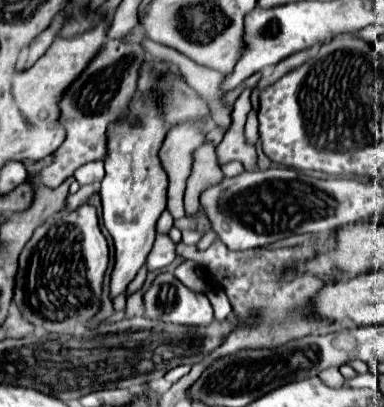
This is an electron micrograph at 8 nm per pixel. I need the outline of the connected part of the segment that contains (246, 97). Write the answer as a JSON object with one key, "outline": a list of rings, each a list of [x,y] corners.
{"outline":[[[244,88],[240,92],[240,96],[236,98],[234,102],[234,112],[232,112],[232,128],[224,134],[220,146],[216,148],[218,150],[218,166],[222,168],[224,164],[232,162],[232,160],[238,160],[244,164],[246,170],[254,170],[256,168],[256,148],[254,146],[248,146],[246,144],[246,138],[244,138],[244,124],[246,124],[246,116],[252,108],[250,104],[250,94],[252,94],[252,88]]]}

